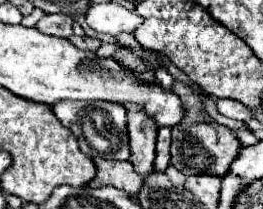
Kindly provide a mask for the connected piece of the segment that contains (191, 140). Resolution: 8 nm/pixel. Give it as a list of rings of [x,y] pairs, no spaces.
[[[183,82],[173,84],[173,92],[181,98],[183,108],[185,108],[185,118],[181,124],[173,128],[173,142],[171,142],[171,164],[181,170],[185,176],[193,174],[211,174],[211,176],[225,176],[231,162],[239,154],[239,140],[233,136],[233,132],[225,126],[219,124],[209,124],[203,122],[203,118],[209,118],[207,112],[203,110],[203,98],[195,94],[189,86]]]

